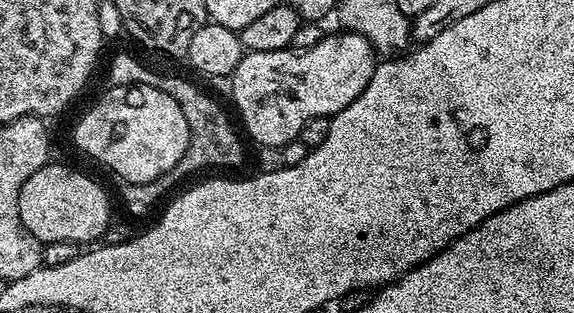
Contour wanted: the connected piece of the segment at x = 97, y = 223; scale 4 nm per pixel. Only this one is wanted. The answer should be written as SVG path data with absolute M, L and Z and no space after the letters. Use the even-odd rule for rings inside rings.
M50 161L38 169L38 173L34 173L26 185L22 185L22 193L18 193L18 213L22 225L26 225L26 229L30 229L30 233L34 233L41 244L54 241L95 244L99 240L96 238L107 229L112 219L112 207L108 204L103 185L56 161Z

